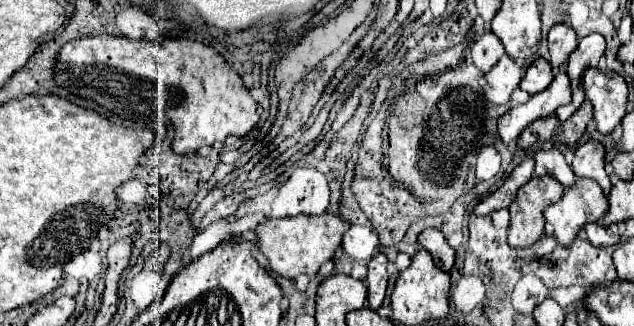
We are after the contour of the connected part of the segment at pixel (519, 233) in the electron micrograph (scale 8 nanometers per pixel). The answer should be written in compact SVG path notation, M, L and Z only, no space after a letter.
M533 177L519 191L515 201L509 205L511 225L509 225L509 245L529 247L543 235L545 207L559 201L563 185L553 177Z

